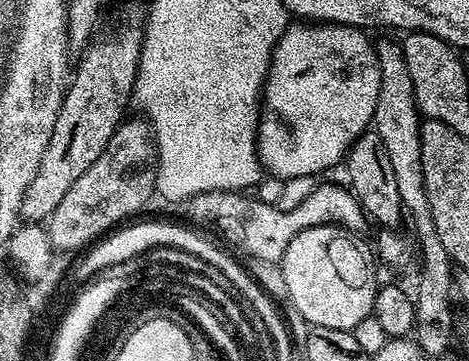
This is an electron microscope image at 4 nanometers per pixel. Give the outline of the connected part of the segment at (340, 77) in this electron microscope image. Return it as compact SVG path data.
M307 20L297 21L289 25L283 36L276 42L276 48L272 51L272 63L268 65L268 78L264 82L262 91L262 106L260 112L260 128L256 135L256 144L260 155L260 165L268 170L276 178L308 178L311 174L320 174L331 166L336 166L345 161L352 143L360 138L372 126L374 108L378 104L378 80L380 69L378 68L378 56L373 39L368 39L363 29L354 26L343 26L337 22L322 22L313 24Z

